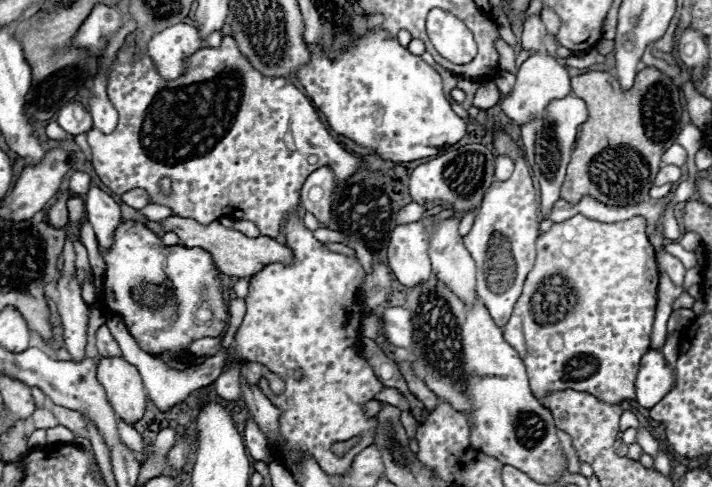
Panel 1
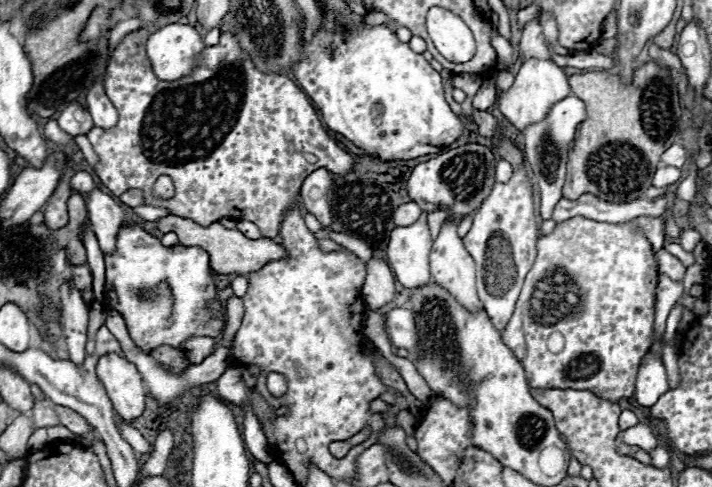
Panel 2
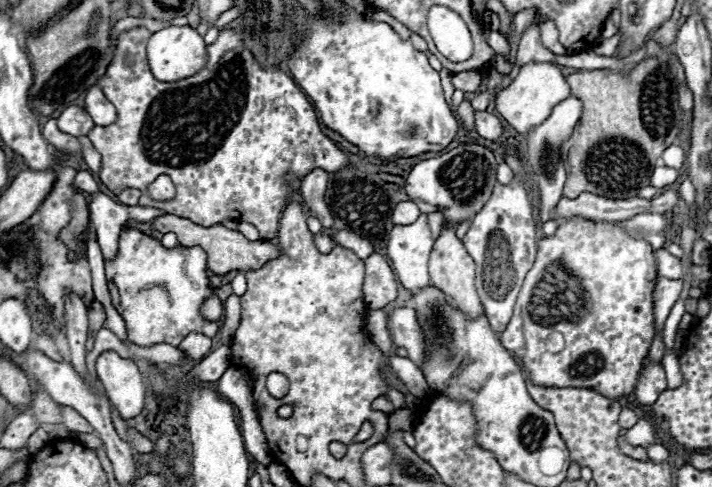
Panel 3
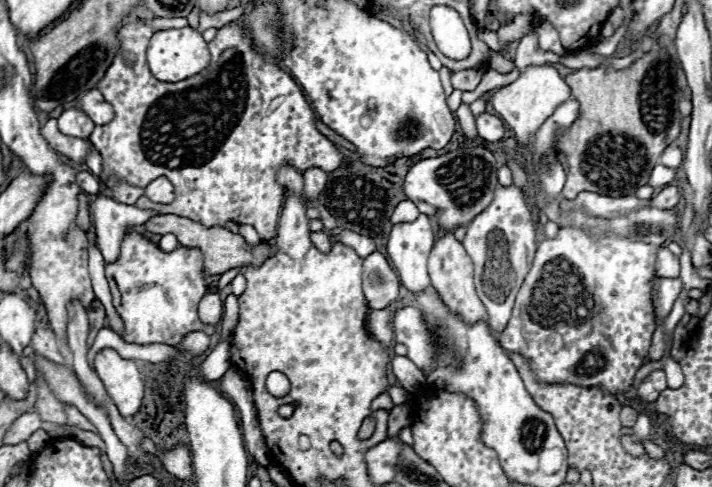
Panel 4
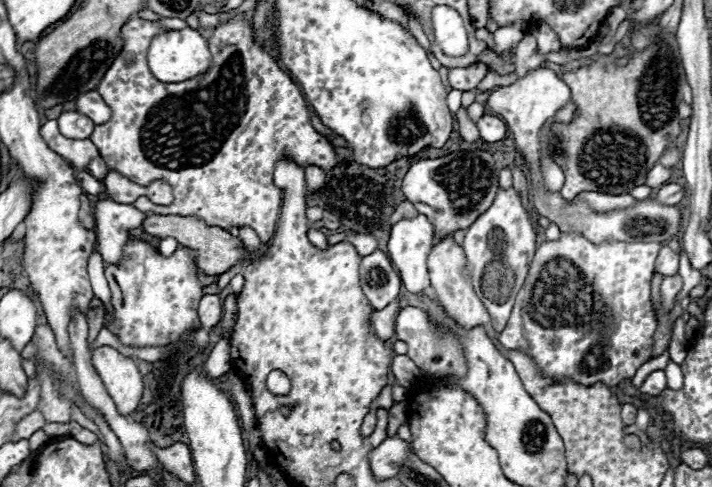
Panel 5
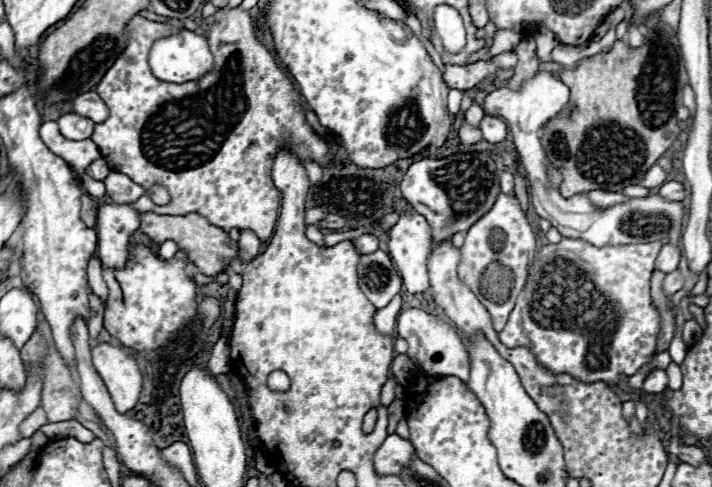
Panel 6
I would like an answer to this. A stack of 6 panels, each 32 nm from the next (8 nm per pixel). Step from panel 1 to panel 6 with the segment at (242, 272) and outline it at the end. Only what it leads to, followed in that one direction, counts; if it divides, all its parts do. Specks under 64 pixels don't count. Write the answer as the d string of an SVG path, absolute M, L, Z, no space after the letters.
M144 212L140 230L148 234L156 244L162 244L164 240L174 240L180 250L184 250L190 258L190 264L194 264L202 274L206 276L216 276L224 272L228 264L232 264L236 258L240 258L240 248L238 240L232 240L228 232L224 232L218 226L208 224L202 216L198 214L186 214L186 216L166 216L166 214L154 214L154 212Z

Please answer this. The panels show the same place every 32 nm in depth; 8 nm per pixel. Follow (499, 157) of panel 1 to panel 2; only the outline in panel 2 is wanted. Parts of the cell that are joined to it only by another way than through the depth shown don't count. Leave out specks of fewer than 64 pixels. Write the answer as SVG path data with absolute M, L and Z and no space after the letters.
M500 158L498 164L496 164L496 180L498 182L508 182L510 176L512 176L512 164L508 160Z

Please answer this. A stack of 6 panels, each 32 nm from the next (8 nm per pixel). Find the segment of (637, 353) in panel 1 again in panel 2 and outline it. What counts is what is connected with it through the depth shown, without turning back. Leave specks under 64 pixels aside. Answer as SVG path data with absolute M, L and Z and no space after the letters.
M574 216L566 222L560 222L554 226L550 234L544 234L538 238L538 256L532 266L532 270L526 276L524 288L520 292L520 298L516 302L516 310L508 322L508 326L502 332L503 342L511 348L516 357L522 360L522 366L528 374L530 386L536 390L550 390L550 388L574 388L574 390L590 390L596 396L608 400L608 402L618 402L622 398L634 396L634 380L640 368L642 358L650 352L652 346L652 326L654 326L654 302L656 302L656 284L658 284L658 266L654 258L654 250L642 230L638 228L638 220L630 222L620 222L620 224L606 224L606 222L596 222L588 220L584 216Z

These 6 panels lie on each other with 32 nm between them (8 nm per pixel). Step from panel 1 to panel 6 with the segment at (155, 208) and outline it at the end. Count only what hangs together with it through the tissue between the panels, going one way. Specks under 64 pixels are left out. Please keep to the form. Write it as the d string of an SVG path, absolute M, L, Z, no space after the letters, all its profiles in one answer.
M98 204L98 256L106 268L124 268L124 262L128 258L128 242L132 242L132 234L138 228L140 214L130 204Z

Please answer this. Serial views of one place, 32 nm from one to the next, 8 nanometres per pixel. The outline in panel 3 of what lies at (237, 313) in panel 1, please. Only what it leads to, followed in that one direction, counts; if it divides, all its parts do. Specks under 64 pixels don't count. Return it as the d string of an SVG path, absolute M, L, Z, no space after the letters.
M230 296L226 302L224 302L224 324L222 324L222 344L230 346L232 342L232 336L240 324L240 316L242 316L242 308L240 308L240 298L238 296Z

